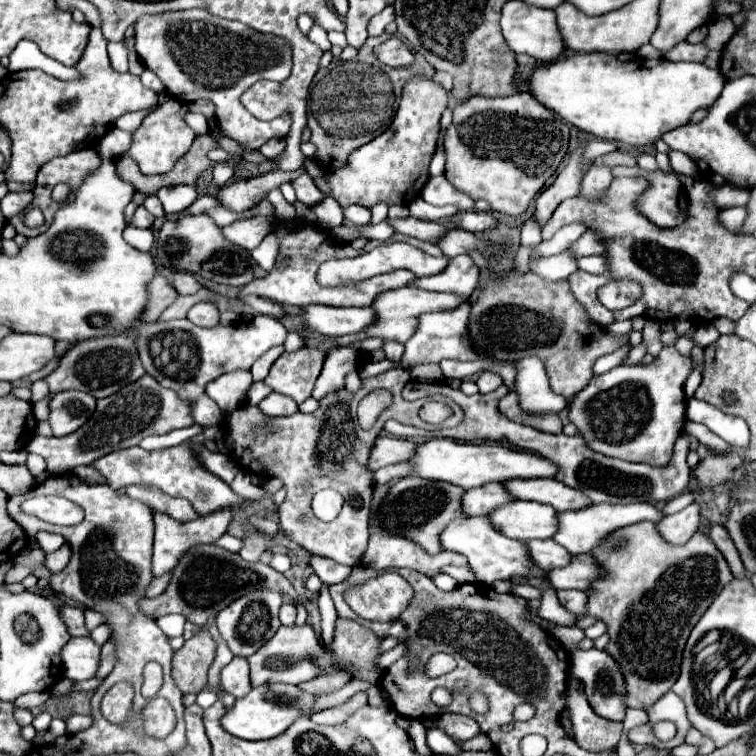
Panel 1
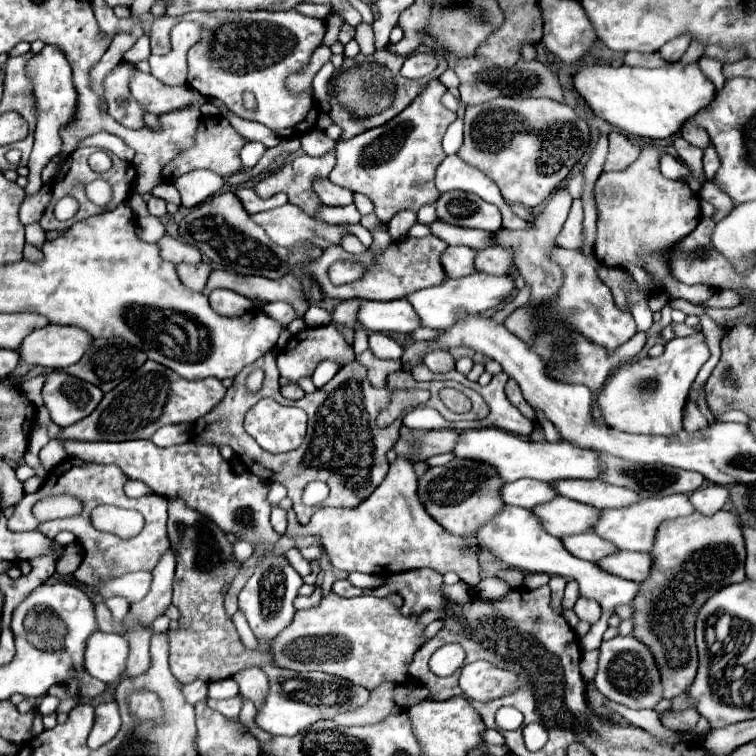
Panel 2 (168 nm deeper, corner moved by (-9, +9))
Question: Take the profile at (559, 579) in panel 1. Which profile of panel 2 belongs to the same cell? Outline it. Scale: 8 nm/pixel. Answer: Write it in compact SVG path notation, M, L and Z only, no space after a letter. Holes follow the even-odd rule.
M618 550L616 554L602 558L598 562L600 566L604 566L604 570L608 570L610 574L622 576L626 580L634 580L634 582L642 582L650 576L652 572L652 556L646 552L628 552L628 550Z

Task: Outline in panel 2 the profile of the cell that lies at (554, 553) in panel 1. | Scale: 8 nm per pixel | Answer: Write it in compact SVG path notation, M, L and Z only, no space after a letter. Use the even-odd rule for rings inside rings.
M594 532L568 536L568 538L562 538L562 542L564 542L564 546L568 548L570 554L574 554L578 558L584 558L584 560L592 560L592 562L598 562L600 558L610 556L618 550L612 542L600 538Z

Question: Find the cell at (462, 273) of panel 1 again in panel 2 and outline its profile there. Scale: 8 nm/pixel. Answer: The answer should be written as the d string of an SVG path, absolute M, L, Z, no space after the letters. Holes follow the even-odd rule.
M488 248L480 250L476 256L476 270L488 274L506 274L514 266L514 252L508 248Z

